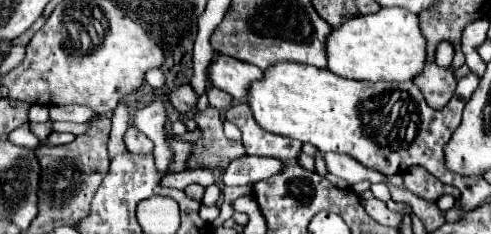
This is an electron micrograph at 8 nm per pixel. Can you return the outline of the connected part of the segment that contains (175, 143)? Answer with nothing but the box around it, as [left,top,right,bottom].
[167,138,191,172]

